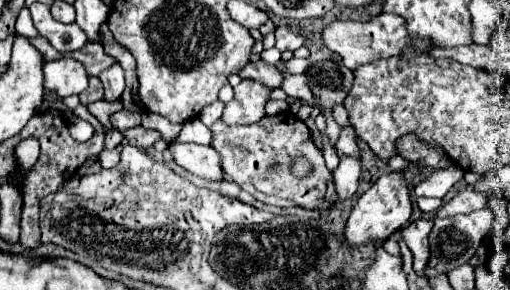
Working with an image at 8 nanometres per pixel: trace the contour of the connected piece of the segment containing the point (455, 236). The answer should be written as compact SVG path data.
M489 207L467 213L467 215L457 215L449 219L439 219L435 217L433 231L429 235L429 245L431 245L431 257L429 257L429 269L435 273L447 273L459 265L469 263L469 259L475 255L477 247L481 245L485 233L491 229L493 223L493 213Z

